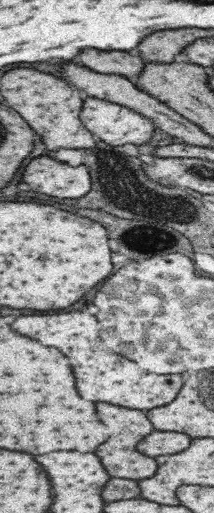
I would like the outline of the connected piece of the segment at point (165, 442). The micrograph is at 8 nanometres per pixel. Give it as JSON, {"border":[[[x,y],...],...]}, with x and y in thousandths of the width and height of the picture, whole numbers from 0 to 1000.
{"border":[[[715,840],[706,848],[687,848],[640,875],[668,887],[696,891],[743,891],[743,887],[808,887],[808,883],[846,883],[893,867],[893,852],[864,844],[799,844],[799,840]]]}

